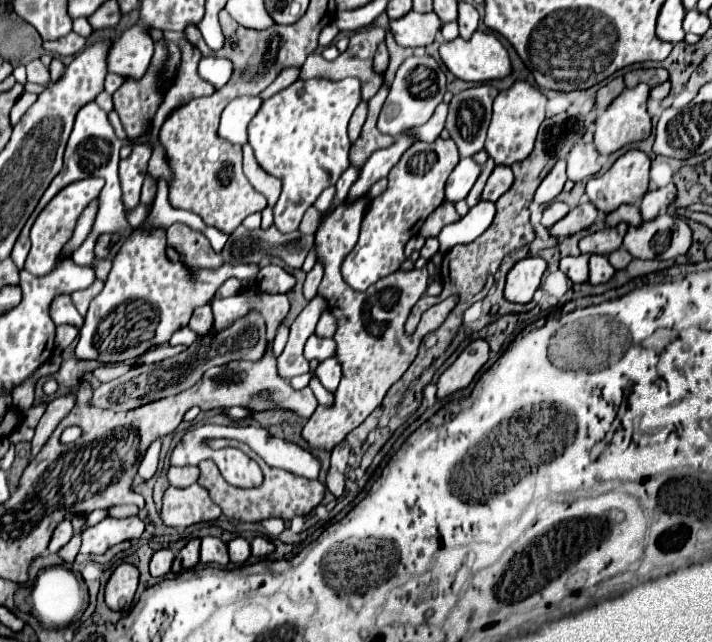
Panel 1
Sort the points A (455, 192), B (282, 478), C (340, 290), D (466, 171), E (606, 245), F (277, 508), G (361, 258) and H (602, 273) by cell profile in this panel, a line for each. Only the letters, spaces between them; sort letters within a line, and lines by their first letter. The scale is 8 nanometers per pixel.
A D
B F
C
E
G
H

